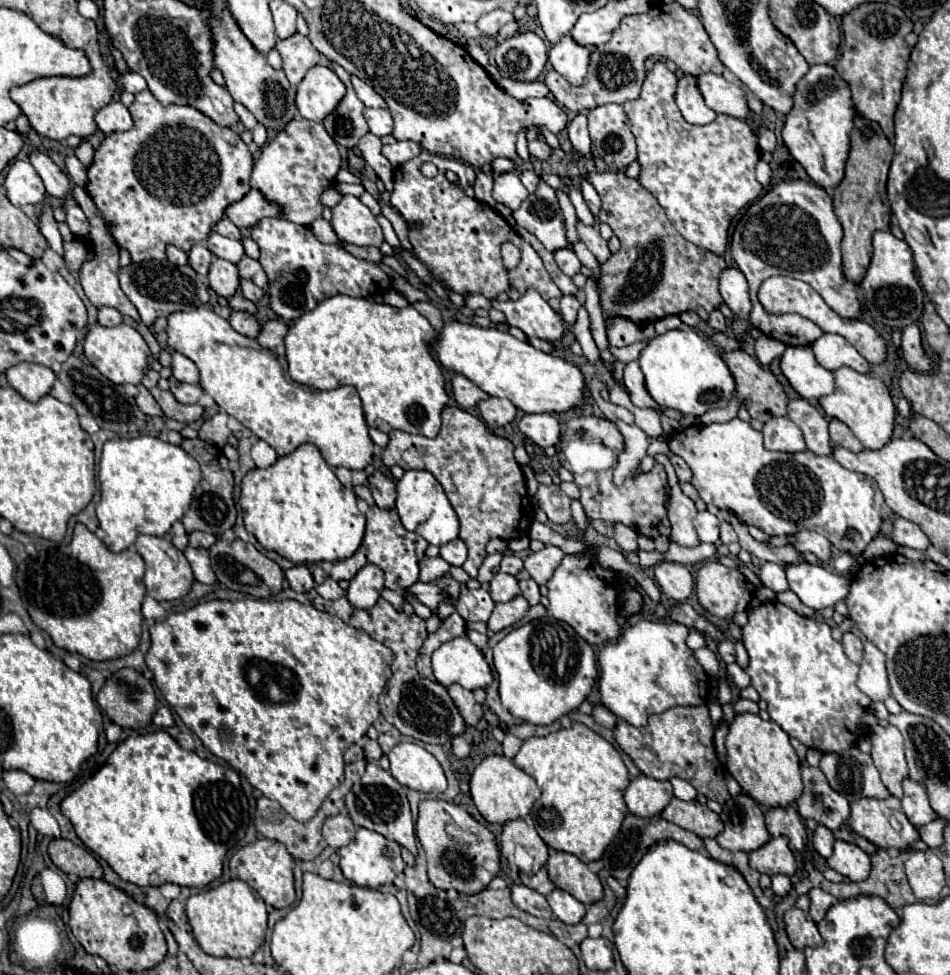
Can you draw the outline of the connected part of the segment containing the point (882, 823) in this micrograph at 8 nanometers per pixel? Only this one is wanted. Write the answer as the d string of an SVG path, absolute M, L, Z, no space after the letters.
M859 799L851 803L851 829L881 849L907 849L919 839L917 829L899 811L901 801L889 799Z

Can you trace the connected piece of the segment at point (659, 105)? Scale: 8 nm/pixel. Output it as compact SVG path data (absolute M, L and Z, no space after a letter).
M657 61L653 69L647 71L641 95L635 101L623 103L625 115L631 123L631 131L635 135L639 149L639 163L641 163L639 181L645 189L649 189L655 195L667 219L687 241L717 255L723 255L727 249L727 229L731 217L737 215L743 205L757 199L759 193L763 191L763 187L755 179L755 165L759 161L757 135L747 121L729 115L717 115L713 123L703 127L685 123L681 111L677 111L675 105L675 85L677 85L675 73L671 73L663 61Z

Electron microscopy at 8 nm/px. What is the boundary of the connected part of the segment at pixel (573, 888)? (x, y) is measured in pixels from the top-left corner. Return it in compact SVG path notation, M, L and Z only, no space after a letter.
M549 849L549 879L555 887L571 893L585 905L603 899L603 887L595 873L571 853Z

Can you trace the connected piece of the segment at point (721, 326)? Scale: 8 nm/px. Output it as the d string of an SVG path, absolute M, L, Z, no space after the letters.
M719 309L711 311L707 325L709 325L713 331L727 331L727 321L725 321L725 317L721 315L721 311L719 311Z

